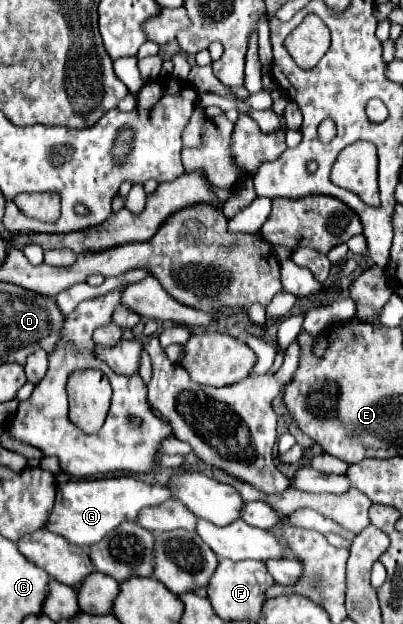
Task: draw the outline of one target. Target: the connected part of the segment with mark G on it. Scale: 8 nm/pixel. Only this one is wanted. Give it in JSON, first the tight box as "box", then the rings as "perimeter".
{"box":[46,476,170,546],"perimeter":[[[114,476],[98,480],[68,480],[58,484],[56,502],[48,516],[46,528],[64,536],[68,542],[78,546],[92,546],[100,542],[110,530],[124,520],[136,520],[138,512],[146,506],[160,504],[170,498],[166,486],[146,484],[134,476]]]}

